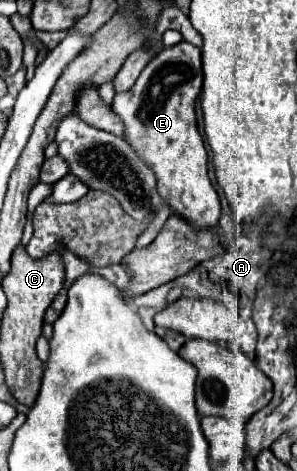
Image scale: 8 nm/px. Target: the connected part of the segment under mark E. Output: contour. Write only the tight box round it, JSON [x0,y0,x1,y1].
[113,42,221,228]

